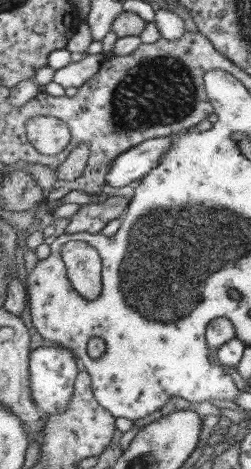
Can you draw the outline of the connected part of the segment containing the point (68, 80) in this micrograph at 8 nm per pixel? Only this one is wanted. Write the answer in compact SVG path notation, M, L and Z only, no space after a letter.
M93 53L84 55L81 61L71 63L68 67L56 71L54 82L61 84L64 88L74 86L74 88L79 89L100 71L105 60L106 55L102 53L100 55Z

